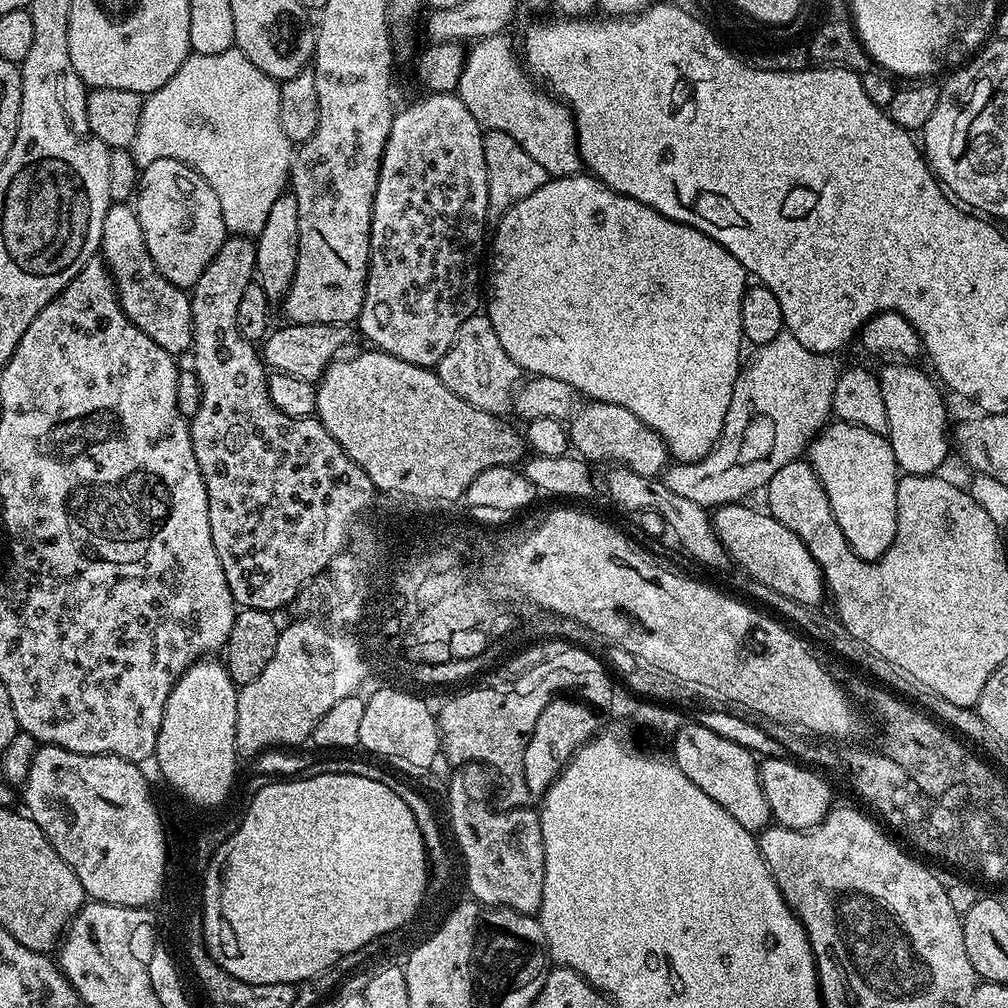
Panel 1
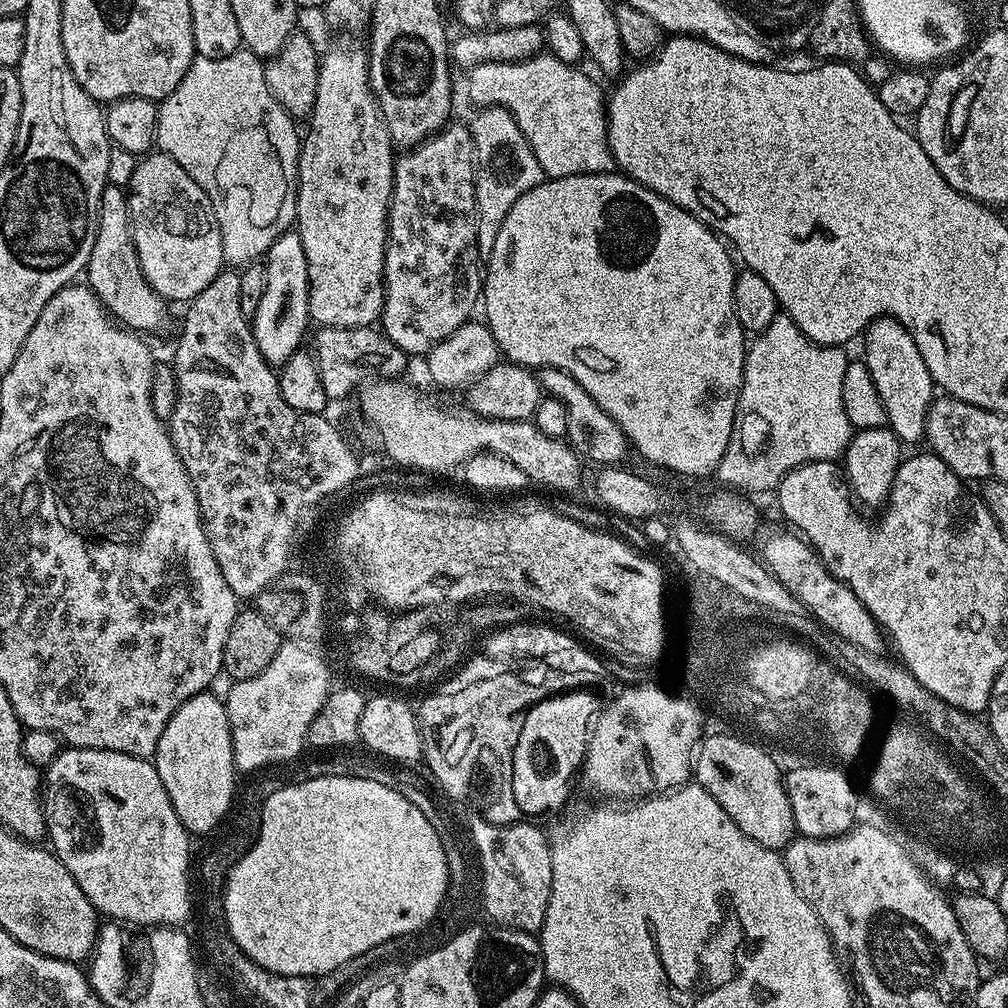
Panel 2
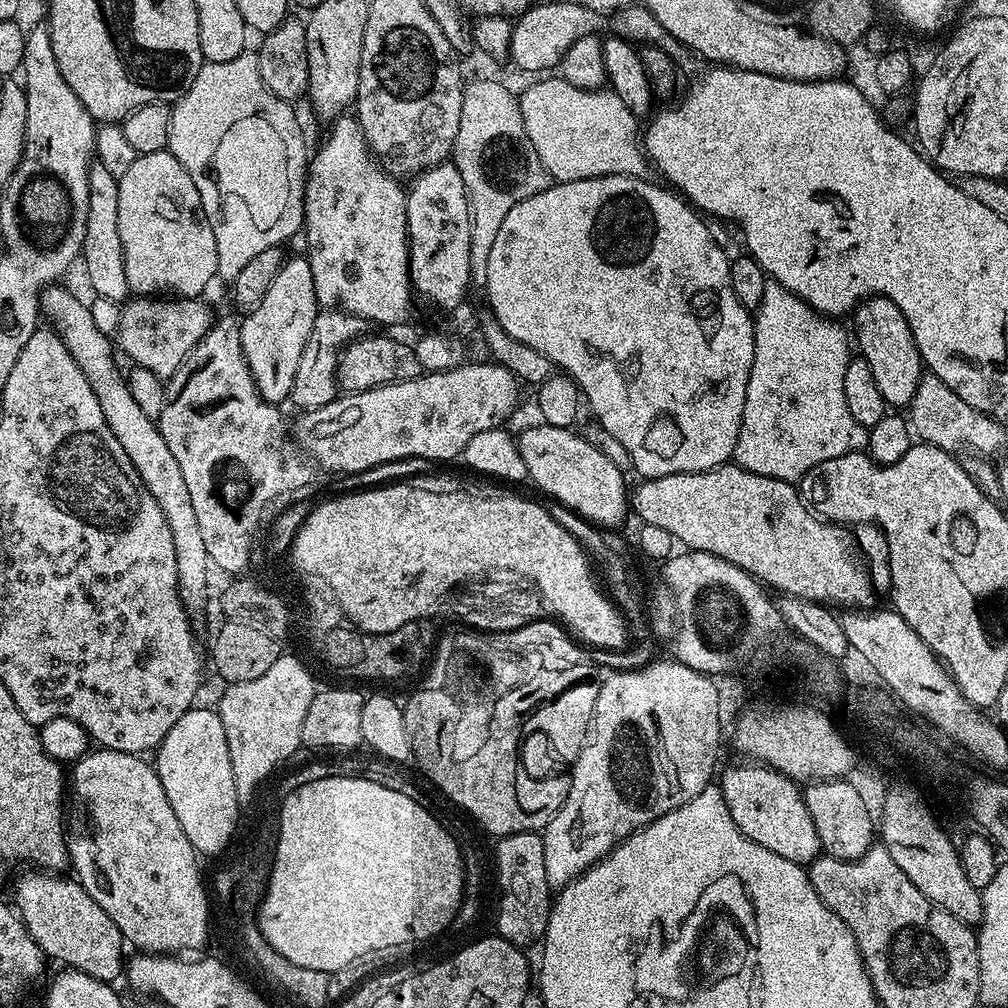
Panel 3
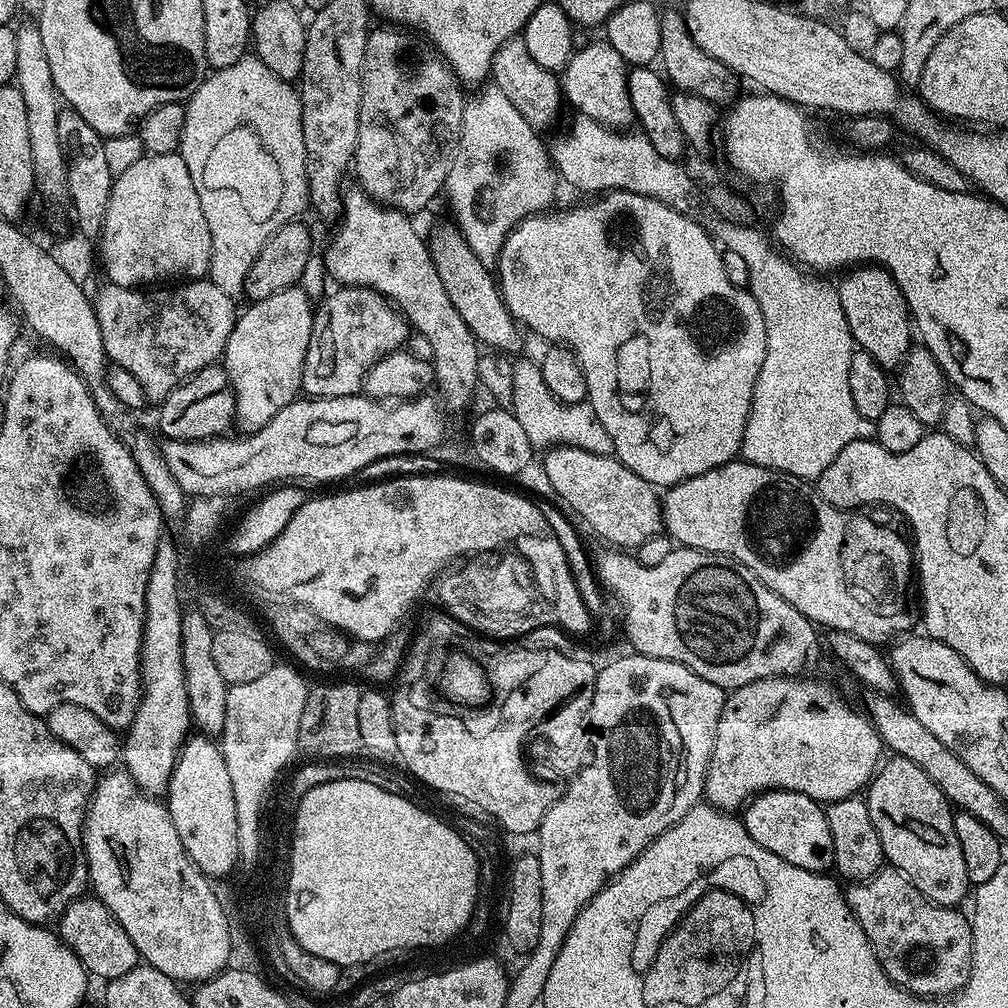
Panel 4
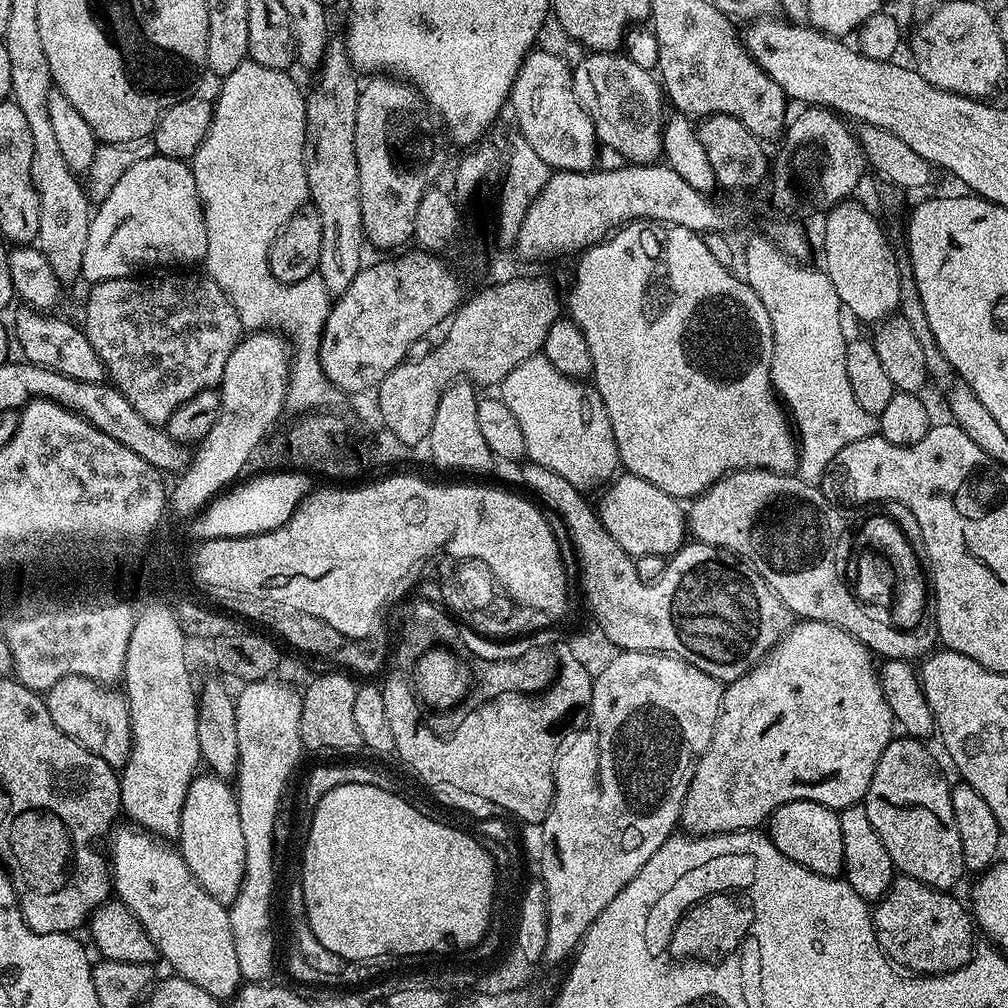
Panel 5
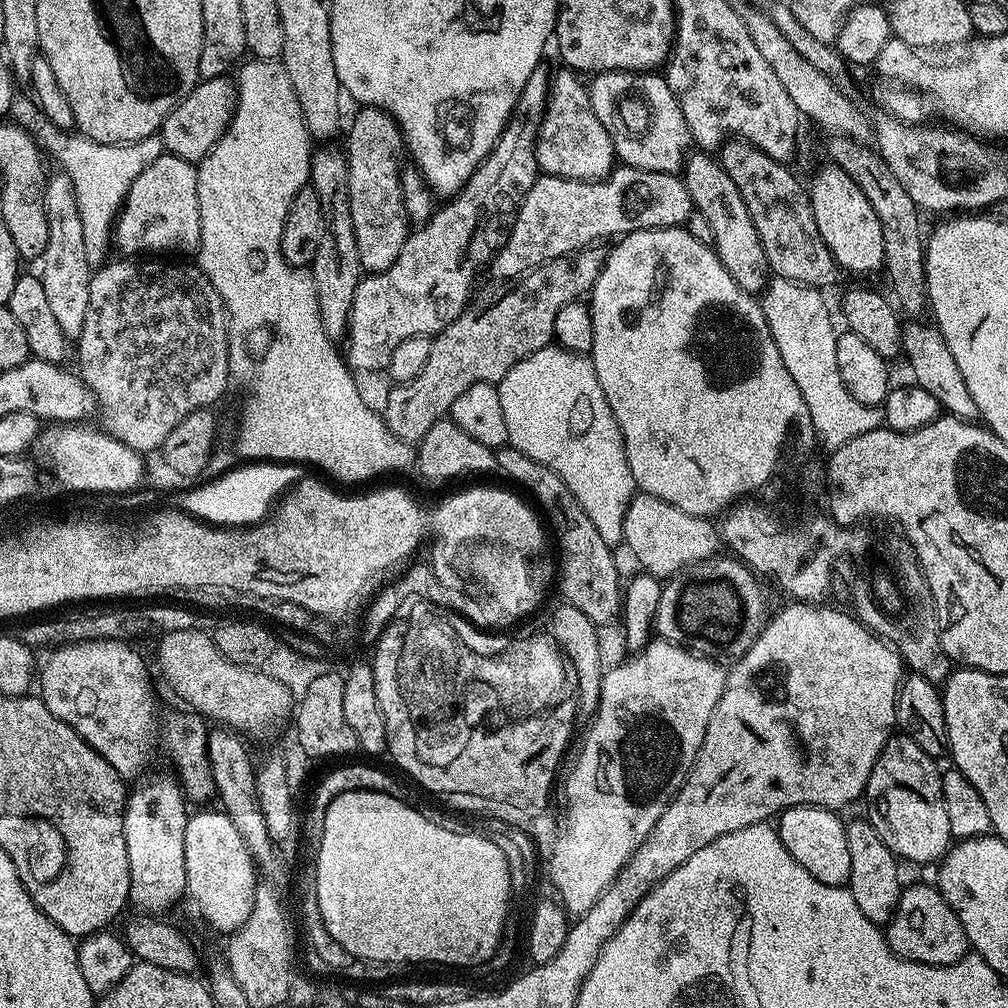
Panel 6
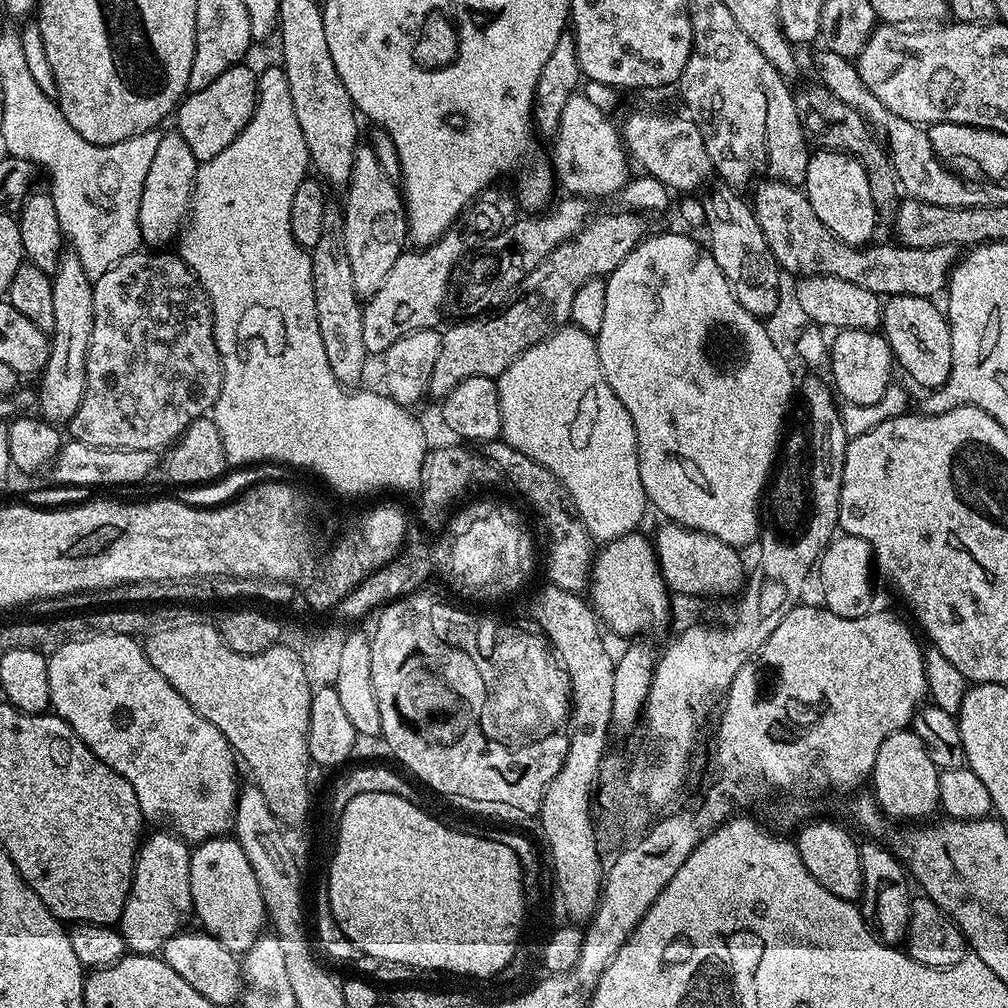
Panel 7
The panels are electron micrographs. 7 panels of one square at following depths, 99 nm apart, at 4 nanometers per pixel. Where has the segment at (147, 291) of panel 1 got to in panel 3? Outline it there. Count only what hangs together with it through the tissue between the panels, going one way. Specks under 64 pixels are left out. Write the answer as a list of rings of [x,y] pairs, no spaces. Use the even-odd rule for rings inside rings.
[[[99,162],[93,163],[88,169],[88,185],[90,186],[90,204],[86,210],[86,238],[84,239],[84,251],[82,253],[82,264],[84,260],[84,272],[88,275],[88,284],[104,300],[120,300],[124,302],[129,299],[130,293],[126,282],[126,266],[122,254],[122,240],[118,238],[118,186],[119,179],[106,166]]]

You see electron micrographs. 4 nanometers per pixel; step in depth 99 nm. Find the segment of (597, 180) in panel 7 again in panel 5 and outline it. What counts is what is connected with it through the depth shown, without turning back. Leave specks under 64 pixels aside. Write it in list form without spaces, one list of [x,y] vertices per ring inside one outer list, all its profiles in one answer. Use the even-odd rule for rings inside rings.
[[[539,50],[529,52],[512,82],[511,108],[516,115],[517,126],[515,127],[518,132],[530,144],[530,149],[534,150],[550,169],[557,172],[587,172],[597,163],[598,141],[594,122],[574,94],[572,68],[562,57],[555,56],[552,52],[539,52]]]

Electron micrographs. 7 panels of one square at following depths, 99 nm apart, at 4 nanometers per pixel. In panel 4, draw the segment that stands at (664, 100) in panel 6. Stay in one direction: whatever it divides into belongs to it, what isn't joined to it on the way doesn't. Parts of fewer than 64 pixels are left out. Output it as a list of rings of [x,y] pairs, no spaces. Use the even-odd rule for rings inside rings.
[[[599,38],[585,48],[577,47],[562,69],[562,96],[577,109],[581,116],[597,120],[607,128],[624,130],[633,123],[634,115],[628,93],[629,69],[614,46],[604,38]]]

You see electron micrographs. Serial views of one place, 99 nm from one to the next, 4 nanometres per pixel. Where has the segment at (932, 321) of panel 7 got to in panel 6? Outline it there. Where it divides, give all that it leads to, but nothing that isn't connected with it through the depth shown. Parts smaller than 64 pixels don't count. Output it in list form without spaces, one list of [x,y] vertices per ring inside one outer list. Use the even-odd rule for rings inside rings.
[[[908,322],[903,325],[903,355],[908,355],[908,364],[912,367],[915,387],[927,390],[938,398],[941,409],[947,415],[956,416],[959,420],[975,421],[980,416],[978,406],[974,402],[974,394],[970,394],[970,386],[966,386],[966,378],[962,378],[962,370],[958,370],[958,362],[954,362],[954,354],[946,346],[944,336],[935,326],[923,328],[920,322]]]

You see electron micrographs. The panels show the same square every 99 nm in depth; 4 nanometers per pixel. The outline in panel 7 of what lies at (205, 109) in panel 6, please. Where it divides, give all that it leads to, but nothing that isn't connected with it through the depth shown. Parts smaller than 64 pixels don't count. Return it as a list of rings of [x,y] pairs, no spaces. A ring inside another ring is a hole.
[[[244,62],[235,64],[226,70],[226,74],[218,74],[206,90],[188,92],[180,101],[174,113],[174,128],[182,138],[186,138],[186,146],[190,146],[190,154],[194,154],[196,161],[209,160],[226,150],[226,146],[230,146],[230,142],[234,142],[234,138],[238,138],[240,131],[250,122],[256,109],[258,76],[246,65]]]

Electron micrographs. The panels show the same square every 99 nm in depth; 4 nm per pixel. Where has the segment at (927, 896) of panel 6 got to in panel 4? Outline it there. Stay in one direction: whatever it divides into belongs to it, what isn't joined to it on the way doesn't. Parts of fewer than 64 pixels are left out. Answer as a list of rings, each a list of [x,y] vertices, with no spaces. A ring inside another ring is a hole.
[[[885,866],[863,882],[856,882],[847,889],[850,910],[858,918],[882,970],[898,987],[913,996],[948,998],[963,988],[970,978],[974,963],[974,928],[955,907],[943,908],[927,900],[899,870]]]

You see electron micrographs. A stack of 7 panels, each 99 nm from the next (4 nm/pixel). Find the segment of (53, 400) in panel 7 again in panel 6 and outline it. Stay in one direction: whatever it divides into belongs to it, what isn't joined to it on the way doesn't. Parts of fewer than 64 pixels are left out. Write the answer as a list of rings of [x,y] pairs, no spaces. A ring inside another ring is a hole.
[[[59,170],[53,171],[44,182],[44,205],[50,226],[50,242],[42,257],[44,269],[38,272],[42,287],[46,289],[46,299],[51,312],[62,326],[64,335],[79,338],[86,322],[86,305],[90,303],[90,282],[93,265],[86,258],[86,234],[82,234],[82,214],[78,214],[78,198],[74,194],[74,184]]]

